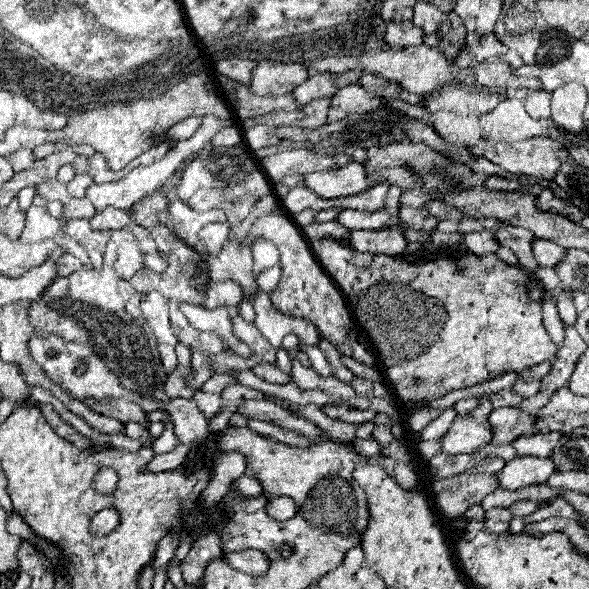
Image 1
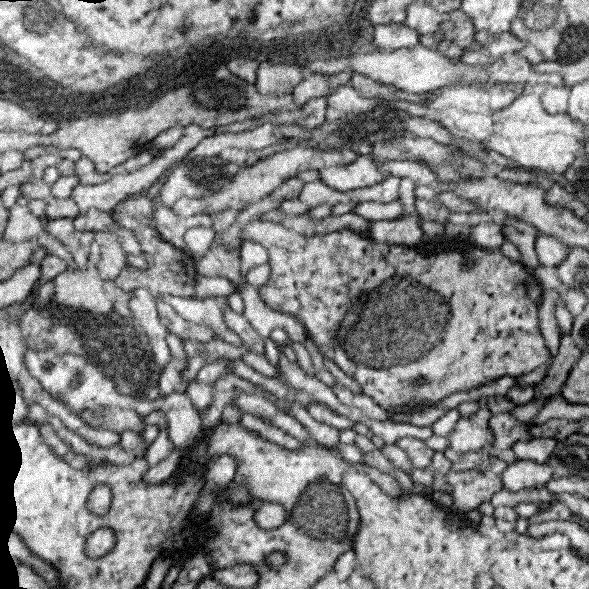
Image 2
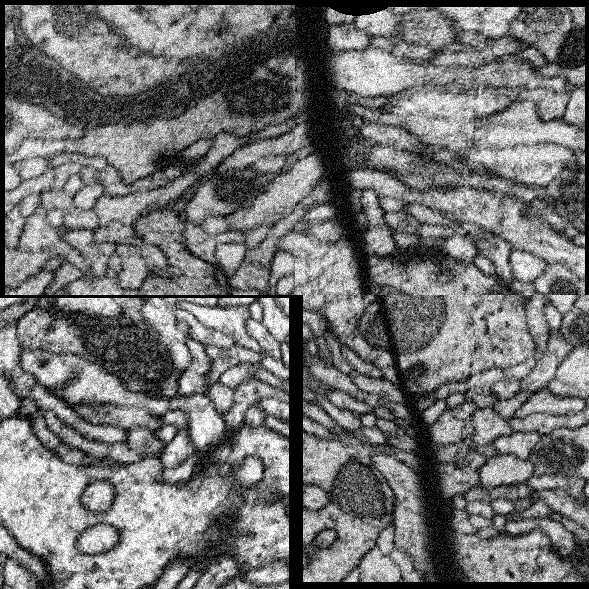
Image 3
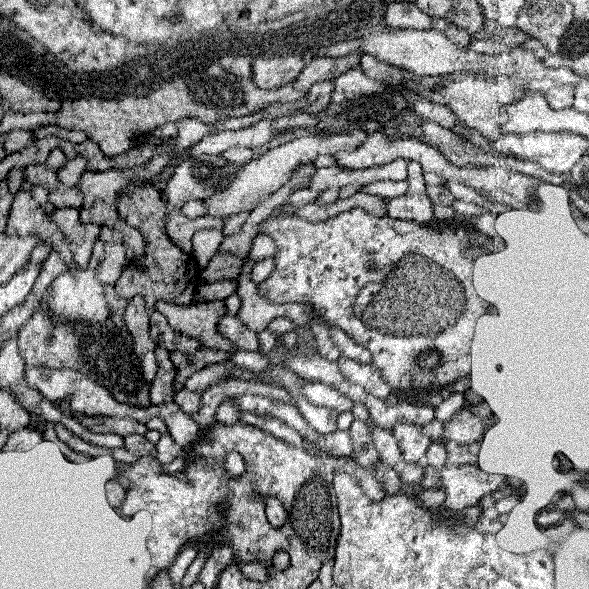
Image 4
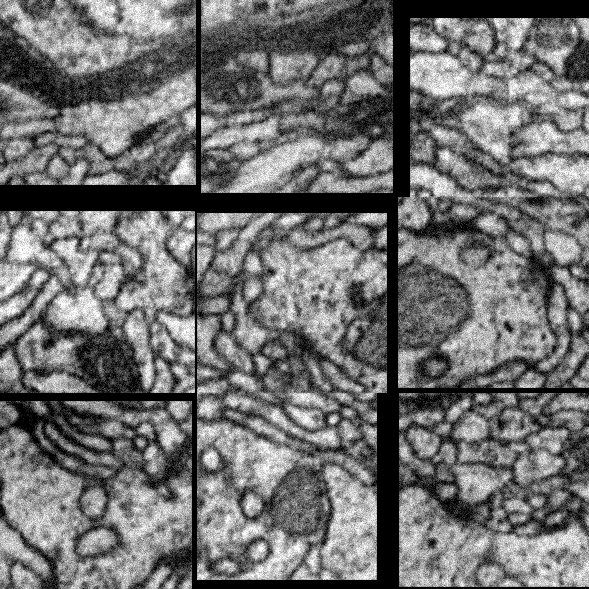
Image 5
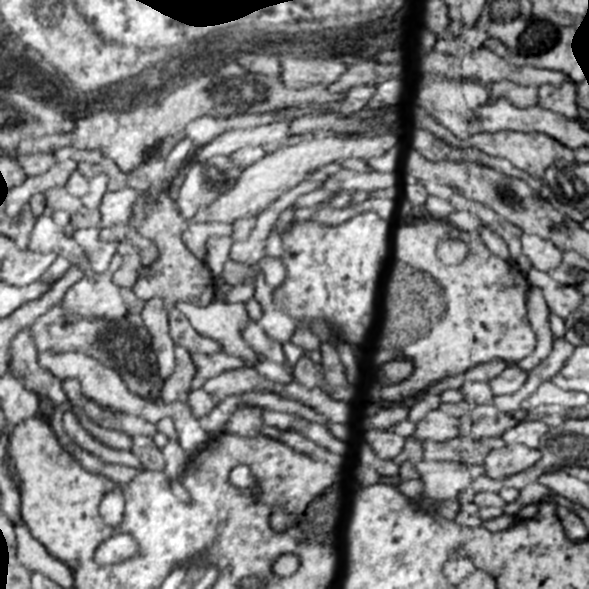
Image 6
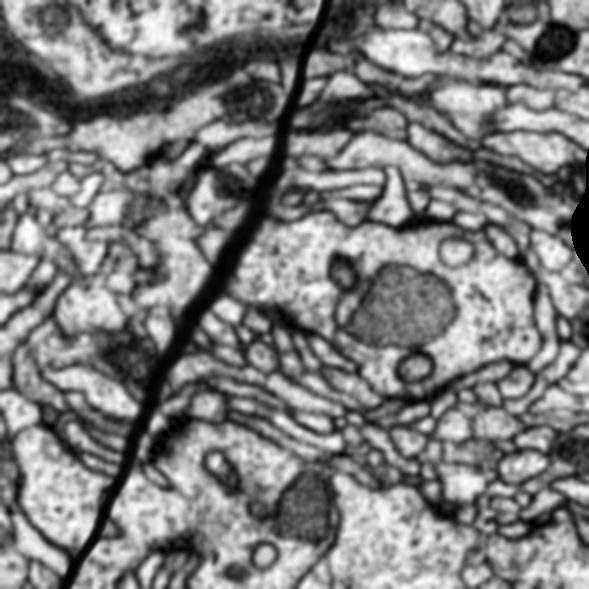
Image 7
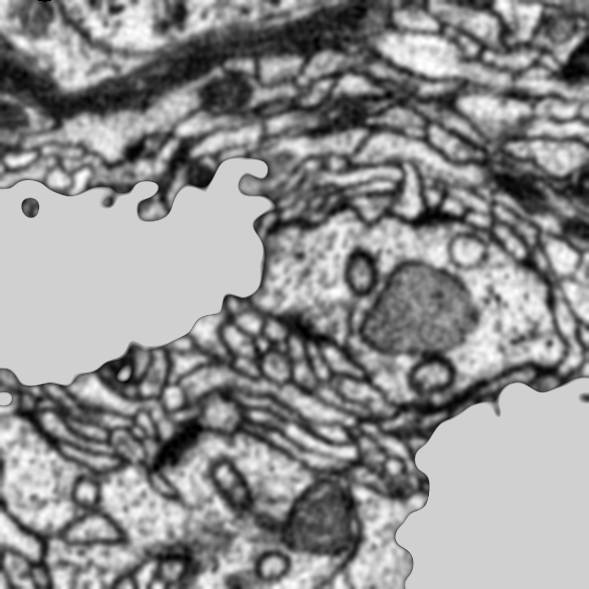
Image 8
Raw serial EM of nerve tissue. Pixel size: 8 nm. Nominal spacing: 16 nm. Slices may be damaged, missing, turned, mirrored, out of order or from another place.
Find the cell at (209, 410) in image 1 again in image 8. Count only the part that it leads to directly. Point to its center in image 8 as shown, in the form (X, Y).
(173, 398)

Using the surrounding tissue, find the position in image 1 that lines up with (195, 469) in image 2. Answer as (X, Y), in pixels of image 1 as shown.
(204, 462)

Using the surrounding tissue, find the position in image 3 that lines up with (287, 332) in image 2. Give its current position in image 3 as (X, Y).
(310, 327)

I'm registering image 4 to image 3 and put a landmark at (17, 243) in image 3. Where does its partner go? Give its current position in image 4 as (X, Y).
(6, 225)

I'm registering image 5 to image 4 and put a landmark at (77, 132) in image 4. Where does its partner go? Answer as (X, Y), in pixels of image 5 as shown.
(77, 136)

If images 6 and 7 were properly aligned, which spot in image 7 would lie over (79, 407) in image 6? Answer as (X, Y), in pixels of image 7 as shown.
(83, 416)

